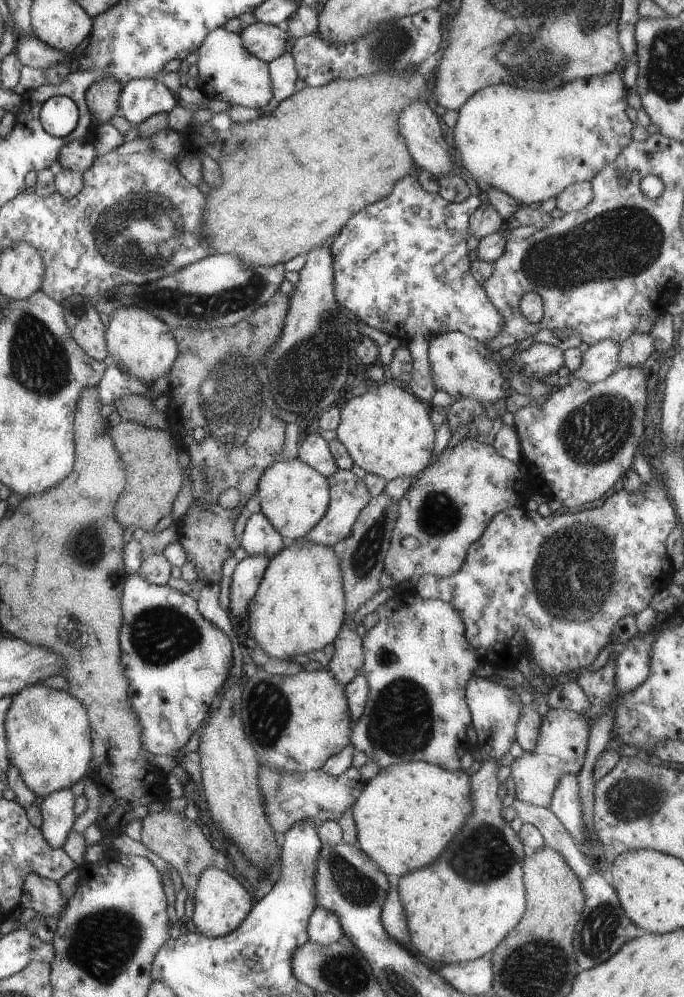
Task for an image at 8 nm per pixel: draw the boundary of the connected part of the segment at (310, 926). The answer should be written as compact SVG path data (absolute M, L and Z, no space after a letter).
M315 908L307 922L308 941L318 946L326 947L336 941L341 940L341 926L337 921L337 916L329 913L325 908Z

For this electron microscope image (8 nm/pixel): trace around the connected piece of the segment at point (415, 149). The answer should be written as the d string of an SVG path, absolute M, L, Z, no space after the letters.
M413 100L409 104L405 104L397 116L397 130L399 136L405 142L405 148L411 156L411 160L422 170L431 173L433 176L447 176L447 172L452 172L453 164L449 158L449 150L447 144L441 134L439 122L437 120L434 107L425 101Z

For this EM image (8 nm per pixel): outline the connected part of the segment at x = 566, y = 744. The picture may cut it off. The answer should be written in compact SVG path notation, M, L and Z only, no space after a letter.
M548 708L540 720L533 748L530 752L523 751L519 758L513 758L508 786L516 799L530 806L547 808L559 776L577 775L583 765L590 720L581 713L561 710L561 708Z

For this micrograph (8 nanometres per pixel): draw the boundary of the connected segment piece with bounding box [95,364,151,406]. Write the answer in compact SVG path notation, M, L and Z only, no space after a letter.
M107 364L105 372L95 386L95 394L99 404L104 406L124 395L145 395L150 386L151 384L145 384L142 380L127 376L119 367Z

